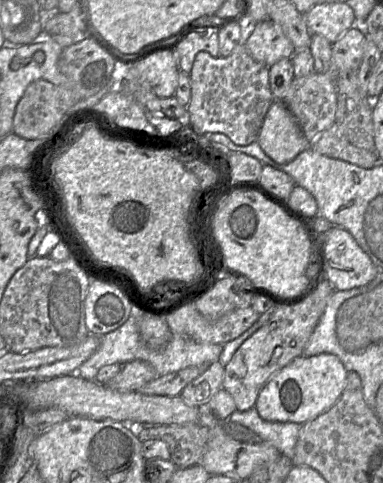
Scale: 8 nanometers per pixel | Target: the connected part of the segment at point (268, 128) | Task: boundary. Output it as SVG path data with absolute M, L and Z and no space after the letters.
M282 101L269 108L257 137L264 153L278 164L293 161L311 147L298 122Z

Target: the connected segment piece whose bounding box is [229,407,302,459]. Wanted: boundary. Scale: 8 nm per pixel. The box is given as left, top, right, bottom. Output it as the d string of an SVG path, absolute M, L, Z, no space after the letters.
M255 407L246 411L234 411L229 421L252 430L258 440L266 442L293 459L301 424L294 422L273 422L262 419Z

